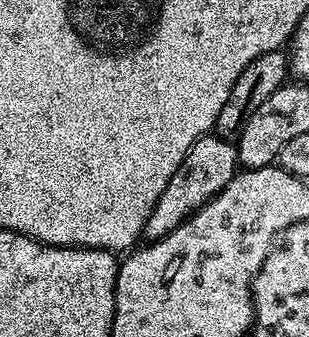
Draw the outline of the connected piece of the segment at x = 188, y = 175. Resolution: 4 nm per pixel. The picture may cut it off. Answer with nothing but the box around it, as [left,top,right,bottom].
[143,134,239,241]

